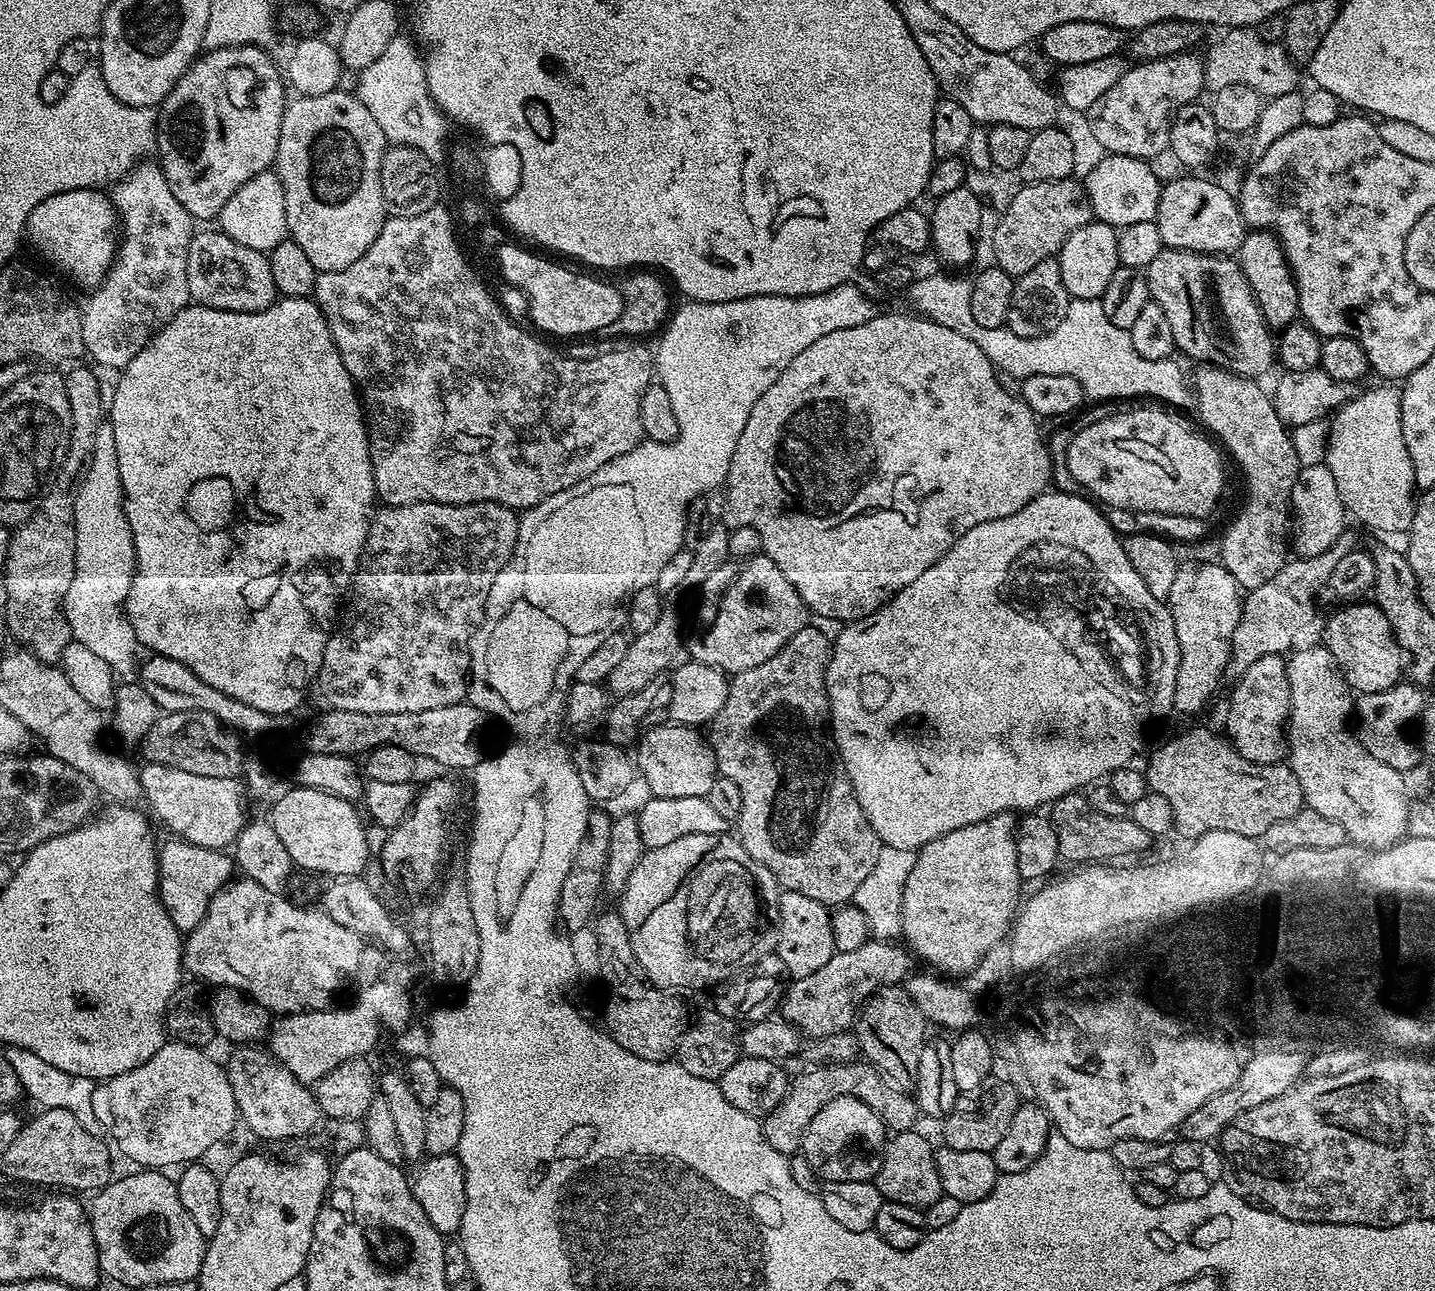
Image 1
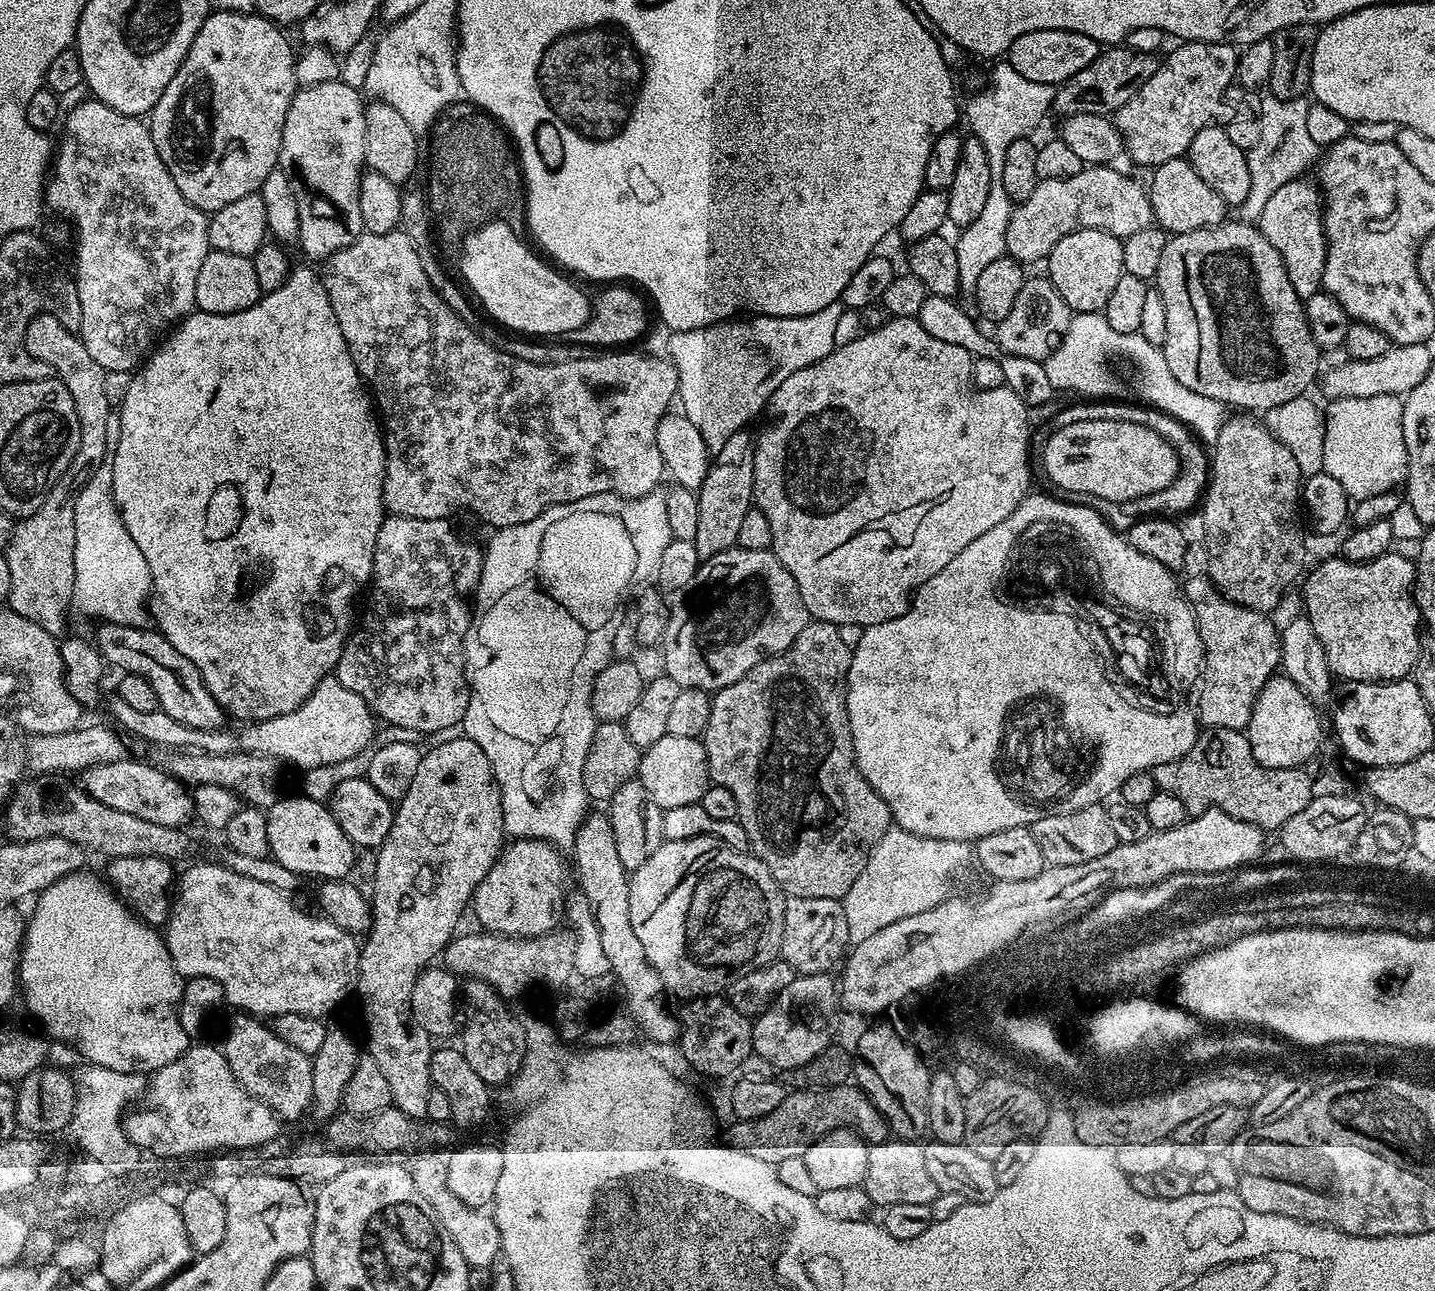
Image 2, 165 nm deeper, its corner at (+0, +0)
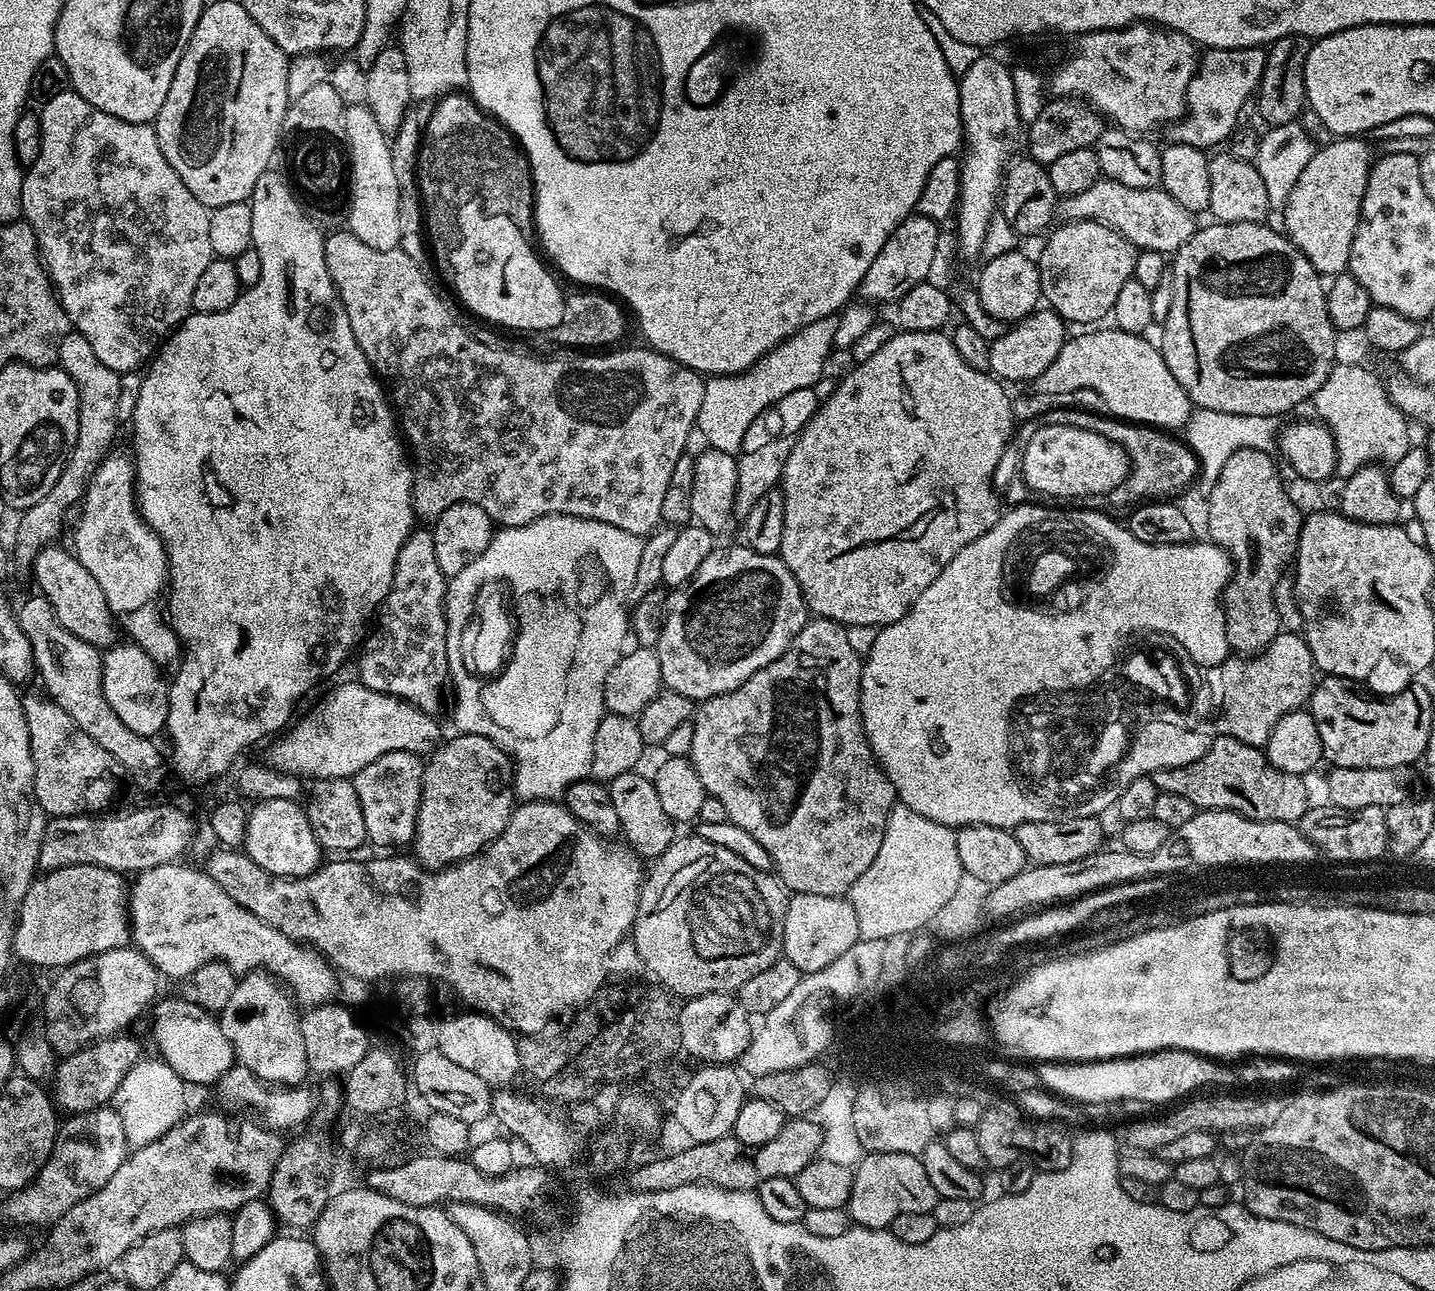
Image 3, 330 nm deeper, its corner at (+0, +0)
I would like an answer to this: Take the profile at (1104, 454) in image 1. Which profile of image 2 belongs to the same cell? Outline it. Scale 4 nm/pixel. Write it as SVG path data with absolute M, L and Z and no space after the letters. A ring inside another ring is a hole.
M1091 420L1061 424L1044 444L1044 472L1064 492L1081 492L1081 497L1126 502L1166 490L1180 472L1180 455L1175 446L1154 430L1129 420Z

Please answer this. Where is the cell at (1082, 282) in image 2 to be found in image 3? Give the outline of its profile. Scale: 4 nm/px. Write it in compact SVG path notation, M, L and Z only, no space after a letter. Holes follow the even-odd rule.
M1073 220L1059 226L1053 227L1047 233L1048 241L1045 242L1040 256L1038 255L1040 291L1047 307L1058 313L1069 325L1095 325L1095 320L1100 320L1103 316L1105 319L1111 313L1114 301L1122 291L1122 285L1132 279L1137 249L1124 236L1119 236L1114 230L1093 220Z

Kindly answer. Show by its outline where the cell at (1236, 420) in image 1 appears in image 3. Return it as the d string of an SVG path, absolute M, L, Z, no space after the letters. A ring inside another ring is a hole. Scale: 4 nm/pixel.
M1243 448L1234 454L1222 466L1222 474L1218 474L1217 482L1213 484L1208 496L1208 532L1211 543L1228 553L1232 560L1233 574L1224 590L1222 603L1224 606L1224 621L1230 634L1236 632L1268 632L1269 637L1277 636L1282 630L1280 615L1274 606L1274 586L1278 586L1284 568L1293 563L1296 558L1296 547L1300 537L1302 513L1291 504L1285 481L1280 481L1280 472L1274 461L1268 457L1267 451L1259 448Z

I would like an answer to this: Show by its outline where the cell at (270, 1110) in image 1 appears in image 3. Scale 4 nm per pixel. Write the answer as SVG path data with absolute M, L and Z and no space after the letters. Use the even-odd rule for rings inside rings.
M263 970L241 975L236 981L236 989L230 1002L226 1002L226 1006L218 1013L222 1034L226 1034L226 1042L230 1042L239 1067L250 1070L260 1080L273 1086L303 1085L307 1081L304 1079L310 1076L310 1069L306 1046L302 1046L302 1034L296 1029L297 1020L293 1019L293 1013L297 1009L291 995L275 976L269 976Z

